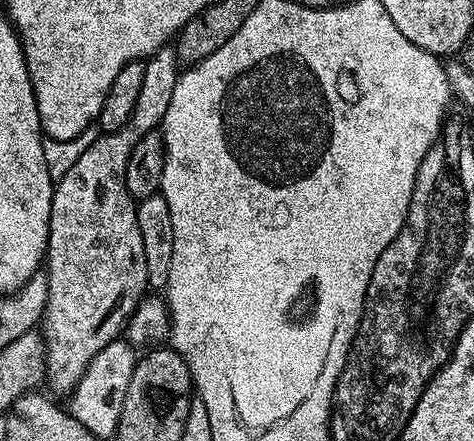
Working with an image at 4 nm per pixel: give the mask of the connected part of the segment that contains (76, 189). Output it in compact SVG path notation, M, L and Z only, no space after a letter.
M174 47L158 48L148 56L145 79L129 122L121 130L99 135L97 142L73 162L65 178L54 181L45 257L49 298L41 321L47 347L45 384L52 388L52 393L72 392L85 370L89 370L89 362L109 342L124 335L128 318L148 291L145 242L141 242L141 226L137 226L135 213L137 202L127 189L125 170L133 146L162 125L180 71Z

